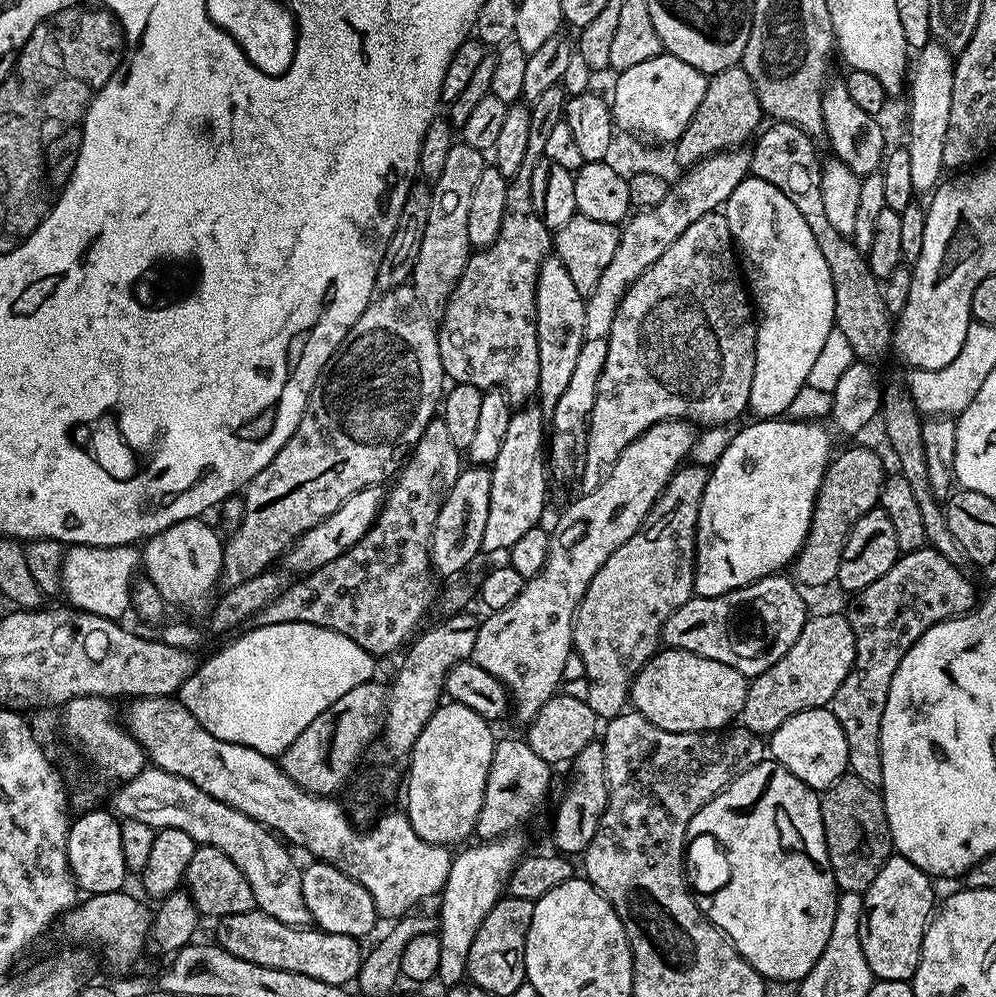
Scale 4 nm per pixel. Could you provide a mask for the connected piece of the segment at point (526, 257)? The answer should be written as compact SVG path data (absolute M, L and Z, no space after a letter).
M557 86L545 90L537 100L531 101L530 138L526 145L526 158L522 158L522 167L509 183L502 230L498 230L498 238L494 238L489 248L481 248L469 255L466 266L442 309L444 321L439 321L438 324L438 350L445 377L449 381L469 384L481 390L503 390L509 405L512 406L523 405L527 396L535 397L539 386L536 283L540 264L545 256L549 255L554 236L534 210L530 178L534 166L544 155L550 130L554 130L554 126L561 123L565 99L563 87Z

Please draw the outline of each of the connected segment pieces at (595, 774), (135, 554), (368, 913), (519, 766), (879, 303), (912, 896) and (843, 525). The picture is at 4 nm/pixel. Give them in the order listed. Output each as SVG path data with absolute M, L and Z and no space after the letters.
M593 742L586 745L570 762L572 781L556 808L556 817L552 820L552 844L557 853L569 858L583 854L590 846L598 830L601 818L608 805L608 779L606 778L606 758L603 743Z
M74 544L67 549L60 582L63 595L68 595L67 600L71 607L90 614L98 614L107 620L119 621L120 615L131 609L131 590L133 581L136 580L142 568L142 552L139 547L130 544L119 544L109 548L99 548L89 544Z
M312 862L309 868L301 871L302 898L308 907L311 923L321 932L346 934L357 938L365 938L378 923L374 898L354 878L350 878L342 870L332 864Z
M497 739L494 758L490 762L490 774L486 778L486 794L482 798L482 810L478 810L475 835L481 841L498 840L502 834L512 834L519 824L524 824L540 808L548 796L552 784L553 769L523 740Z
M772 122L769 125L751 145L751 175L770 182L770 186L778 186L778 190L798 206L798 214L806 218L806 226L810 226L810 234L814 234L814 242L818 242L826 266L830 266L830 278L834 282L834 328L846 336L856 358L876 362L879 356L889 355L892 346L894 320L888 312L885 289L870 270L867 255L858 251L849 237L838 234L826 218L820 185L822 160L816 157L813 137L793 124Z
M893 854L878 870L876 877L870 882L870 886L864 893L864 917L860 919L860 941L862 942L862 954L866 954L866 962L870 966L873 977L876 980L902 980L911 981L912 975L920 961L922 950L922 938L928 928L928 921L934 915L934 903L932 904L932 884L927 872L924 872L914 862L910 862L905 856Z
M848 448L844 453L833 455L828 469L824 471L824 481L822 482L822 486L818 490L818 494L816 495L816 501L814 502L814 510L812 511L812 517L810 518L810 530L806 534L806 538L804 539L804 547L800 549L799 556L796 557L794 563L790 568L790 576L793 581L797 585L803 586L805 589L808 588L820 588L823 584L832 584L836 579L836 575L838 574L838 562L842 562L842 550L846 546L846 538L850 534L850 530L854 526L854 522L858 522L858 518L862 518L862 514L866 514L871 508L877 507L880 503L880 491L882 490L882 486L884 485L884 477L886 475L886 469L884 469L884 464L880 461L880 456L875 452L872 448Z

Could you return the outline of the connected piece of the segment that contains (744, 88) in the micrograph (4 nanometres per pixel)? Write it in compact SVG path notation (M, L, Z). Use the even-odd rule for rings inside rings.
M744 67L727 68L715 73L708 81L706 94L687 130L675 141L678 162L683 166L691 166L707 156L713 156L715 152L727 152L730 148L747 145L761 127L760 120L762 121L762 113L758 94Z

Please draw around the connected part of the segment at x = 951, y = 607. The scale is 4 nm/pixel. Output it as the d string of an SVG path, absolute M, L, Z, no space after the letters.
M931 546L903 553L894 562L894 566L890 566L890 570L886 570L886 574L878 578L878 582L870 582L870 586L855 593L851 597L852 605L846 609L856 639L854 668L850 670L850 674L846 674L846 682L838 686L838 694L834 694L830 710L842 726L842 734L846 734L848 772L862 778L862 782L874 789L879 789L882 782L882 714L886 714L886 694L890 694L894 670L898 670L910 646L918 642L918 638L922 638L922 634L930 630L930 626L963 616L977 607L976 588L960 567L957 561L947 560L938 549Z

